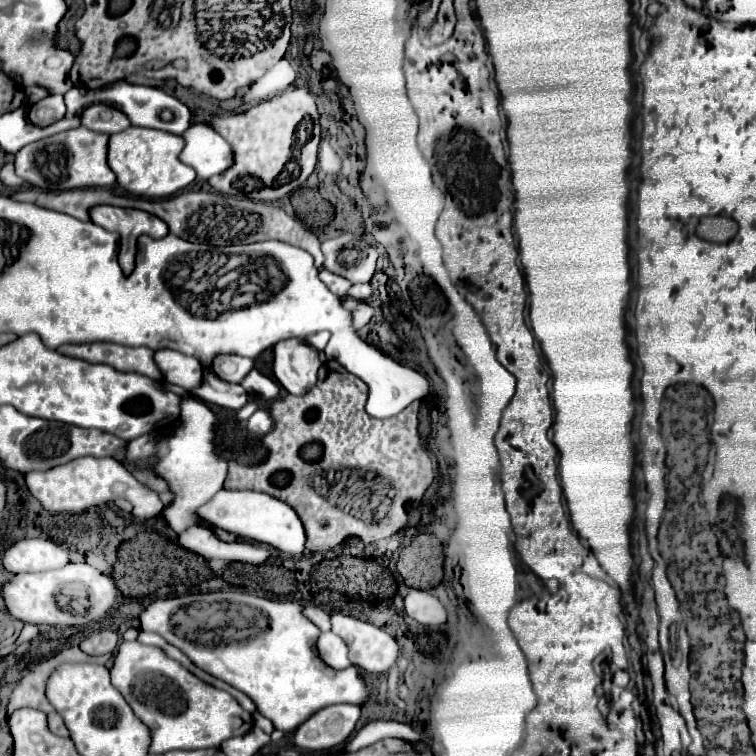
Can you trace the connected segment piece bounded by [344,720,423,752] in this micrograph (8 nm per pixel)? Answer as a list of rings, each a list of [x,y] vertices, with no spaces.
[[[371,720],[346,744],[344,751],[357,752],[357,750],[361,750],[373,742],[379,742],[383,738],[399,738],[413,746],[423,742],[423,736],[417,734],[409,724],[401,724],[395,720]]]

